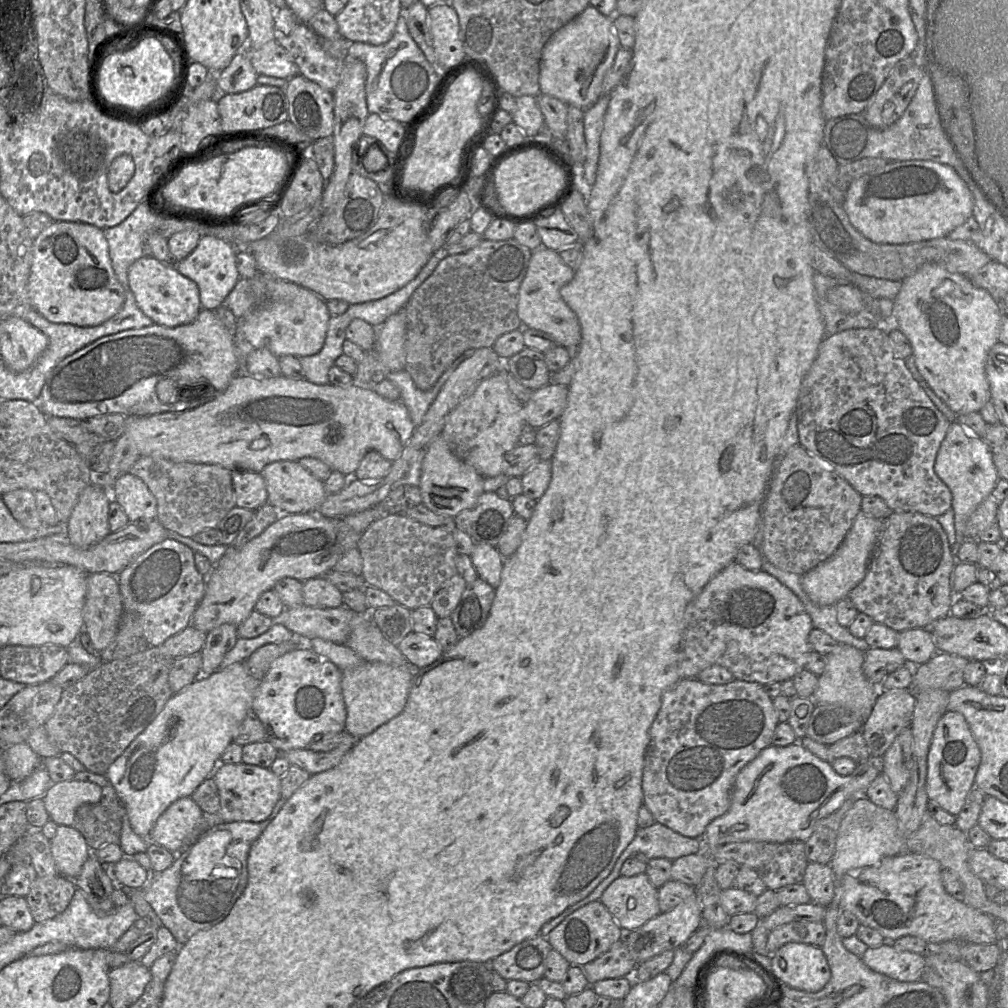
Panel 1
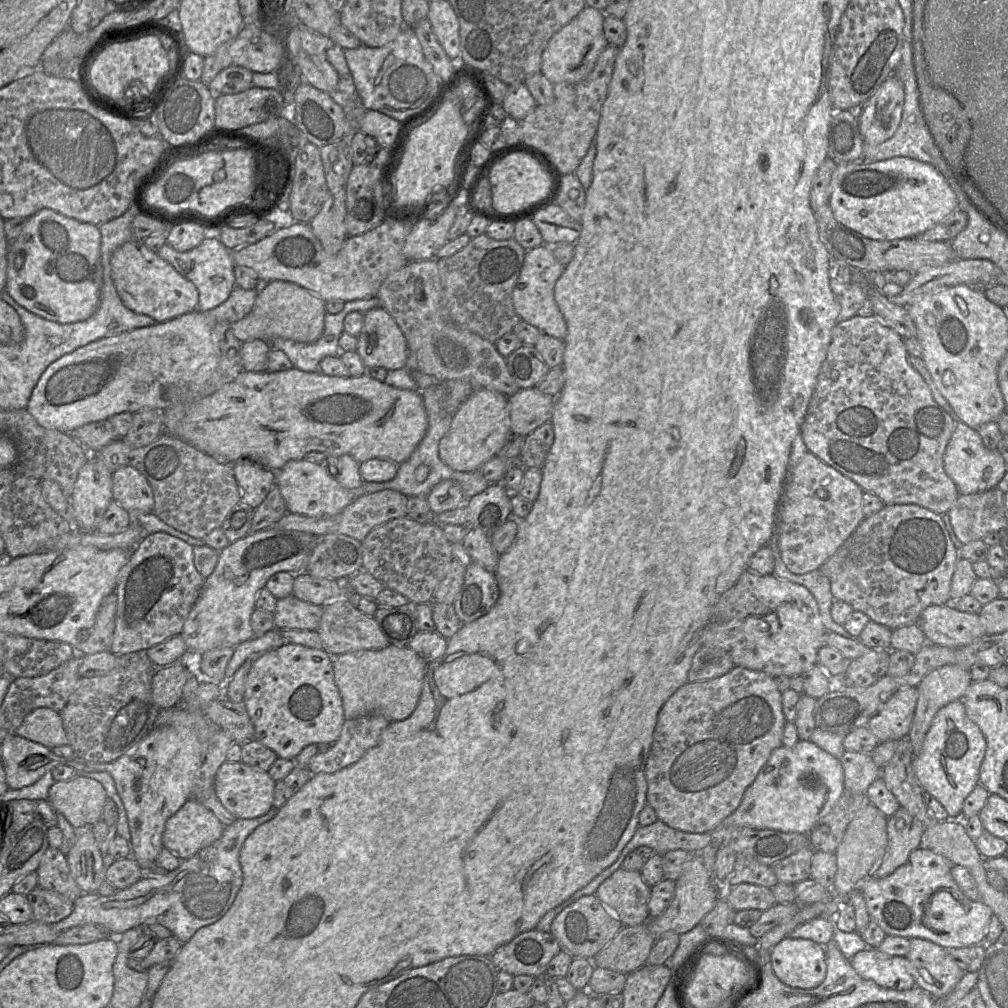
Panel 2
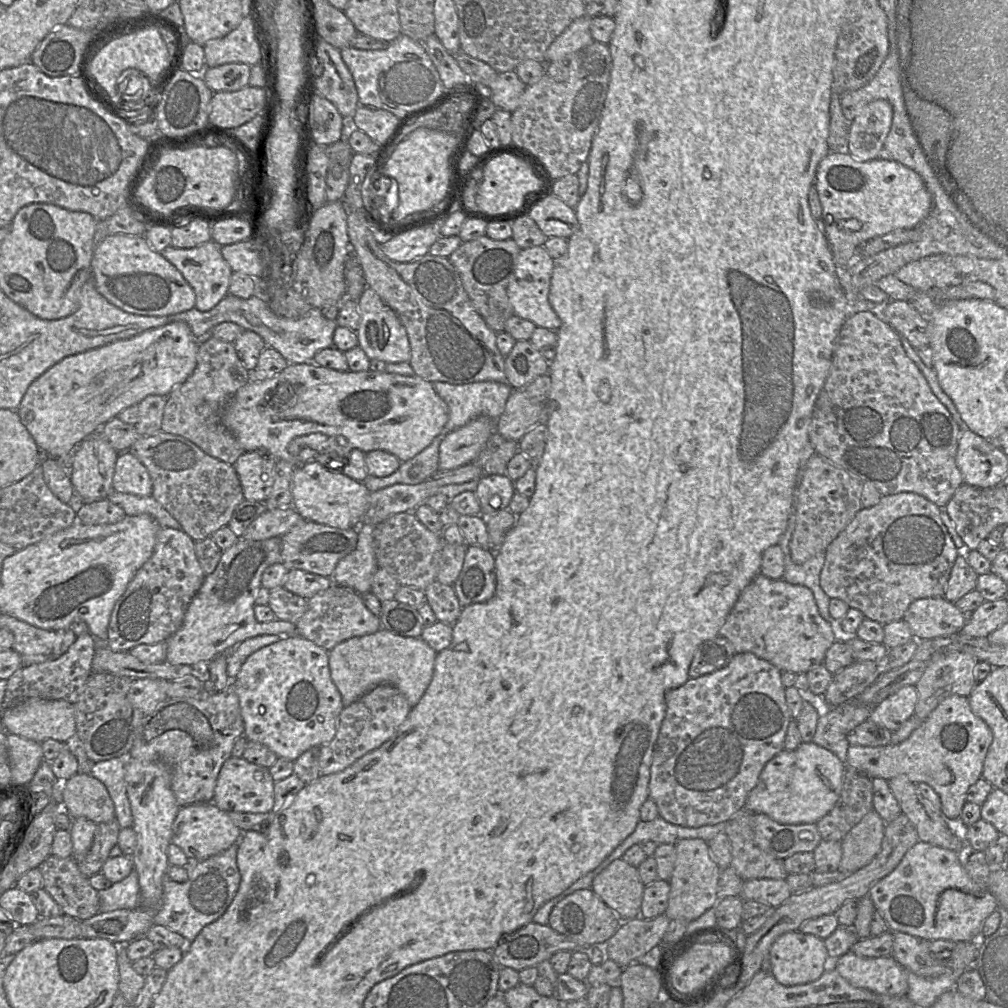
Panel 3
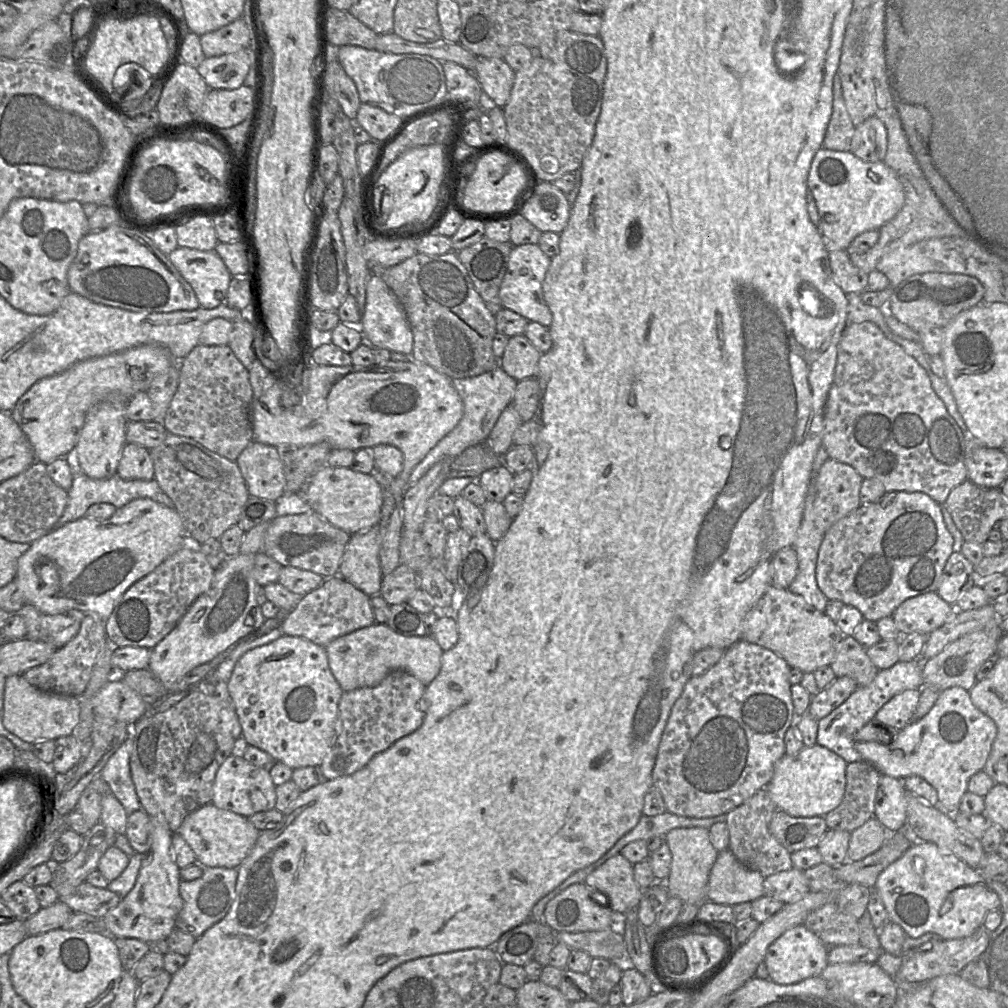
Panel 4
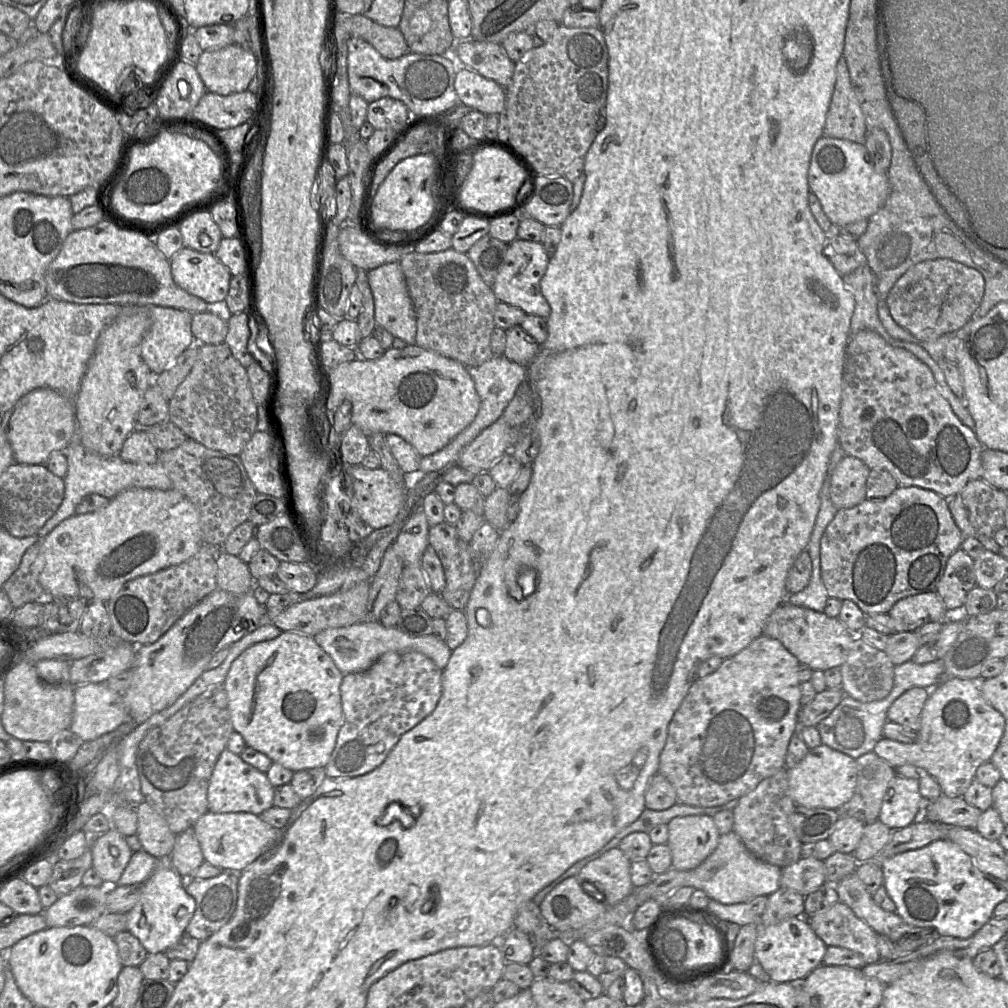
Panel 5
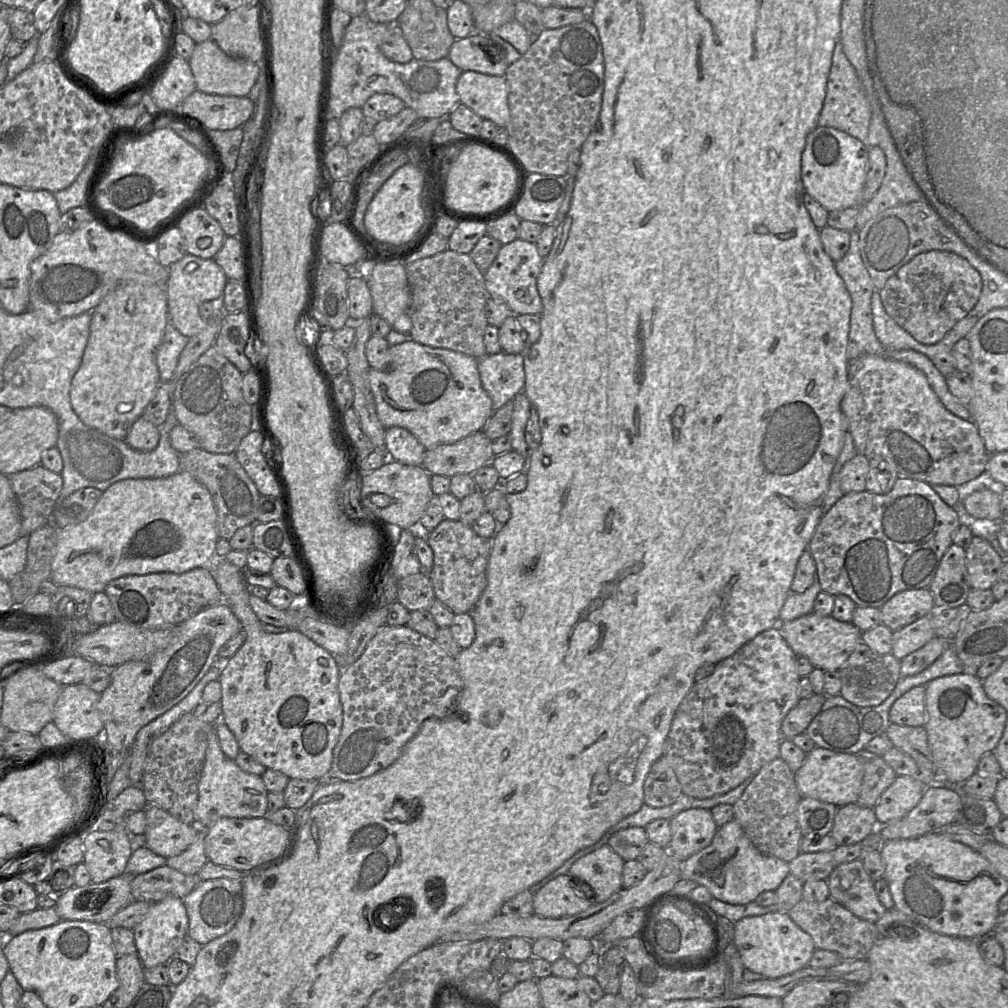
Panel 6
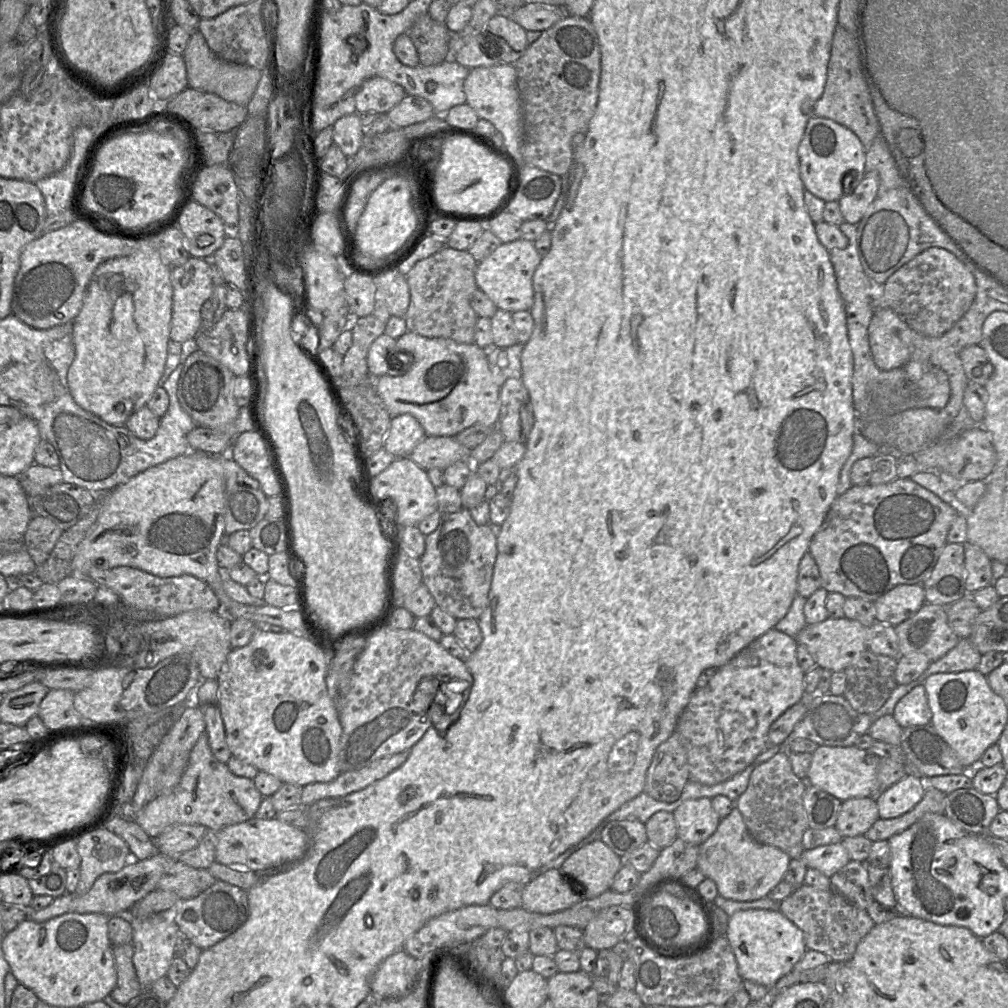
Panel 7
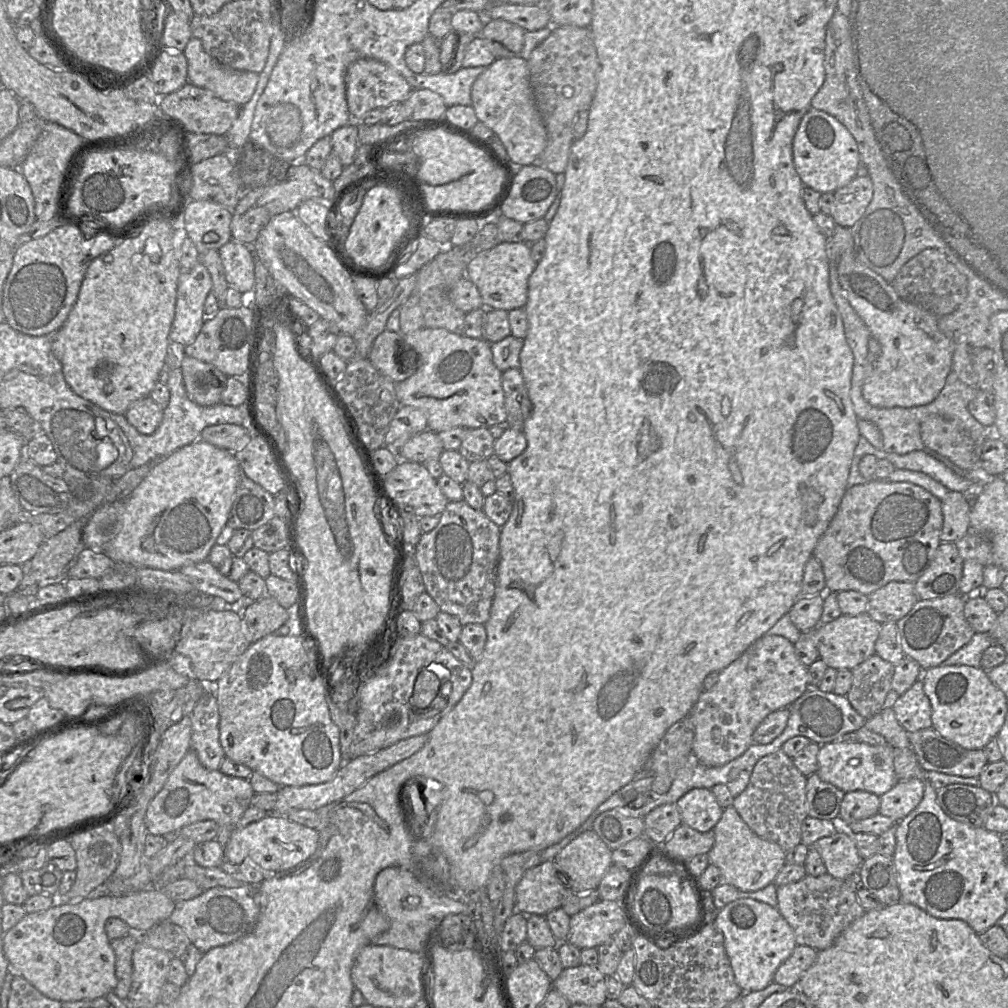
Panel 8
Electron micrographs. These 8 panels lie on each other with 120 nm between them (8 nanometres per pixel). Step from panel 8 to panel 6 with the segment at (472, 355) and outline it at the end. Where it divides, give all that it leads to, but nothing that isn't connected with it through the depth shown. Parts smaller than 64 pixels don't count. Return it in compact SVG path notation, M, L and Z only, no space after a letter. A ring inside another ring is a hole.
M412 339L390 346L389 355L390 364L385 371L371 367L369 370L377 416L386 429L395 426L405 428L426 449L452 444L474 432L482 431L494 410L492 400L481 383L479 359L450 349L426 346Z

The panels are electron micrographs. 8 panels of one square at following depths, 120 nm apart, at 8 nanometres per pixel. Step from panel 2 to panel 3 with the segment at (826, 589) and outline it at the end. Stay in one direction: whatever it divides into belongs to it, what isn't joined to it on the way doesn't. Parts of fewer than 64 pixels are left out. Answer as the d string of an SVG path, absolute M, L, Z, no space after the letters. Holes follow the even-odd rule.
M825 552L816 554L802 564L795 563L791 554L784 557L785 571L783 579L794 585L802 585L813 593L820 615L828 622L834 624L838 630L838 623L829 612L830 598L820 586L820 573L825 561Z

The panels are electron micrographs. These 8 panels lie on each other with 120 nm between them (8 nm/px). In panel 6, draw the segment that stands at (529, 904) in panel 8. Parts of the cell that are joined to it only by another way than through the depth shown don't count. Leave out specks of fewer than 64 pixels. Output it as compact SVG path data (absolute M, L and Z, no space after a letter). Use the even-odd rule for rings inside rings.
M559 875L555 879L544 885L536 894L533 895L534 913L544 918L563 918L576 915L588 909L593 903L583 897L582 894L572 888L571 881L575 881L569 875Z

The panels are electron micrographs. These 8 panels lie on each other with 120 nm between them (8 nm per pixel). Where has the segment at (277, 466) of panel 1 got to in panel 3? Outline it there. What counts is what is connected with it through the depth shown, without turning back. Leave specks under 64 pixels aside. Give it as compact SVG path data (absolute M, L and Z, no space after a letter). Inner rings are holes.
M315 460L297 466L293 474L292 507L304 519L323 525L358 530L370 493L362 482L331 471Z

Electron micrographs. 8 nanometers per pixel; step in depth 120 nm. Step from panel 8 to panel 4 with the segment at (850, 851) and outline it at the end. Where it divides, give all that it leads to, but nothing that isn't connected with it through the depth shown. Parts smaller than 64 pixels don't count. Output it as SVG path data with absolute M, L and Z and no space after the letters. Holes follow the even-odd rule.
M792 867L790 870L765 877L764 895L771 896L785 904L801 900L810 891L804 871Z

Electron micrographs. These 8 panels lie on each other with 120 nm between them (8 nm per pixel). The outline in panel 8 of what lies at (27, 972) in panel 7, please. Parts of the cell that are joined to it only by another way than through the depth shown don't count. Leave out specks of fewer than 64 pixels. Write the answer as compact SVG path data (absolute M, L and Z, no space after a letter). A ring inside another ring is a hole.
M157 888L123 895L89 896L75 903L56 902L49 909L27 913L3 935L10 968L41 994L56 1001L93 1000L117 985L115 955L105 932L108 918L119 918L133 933L143 933L169 919L175 902Z

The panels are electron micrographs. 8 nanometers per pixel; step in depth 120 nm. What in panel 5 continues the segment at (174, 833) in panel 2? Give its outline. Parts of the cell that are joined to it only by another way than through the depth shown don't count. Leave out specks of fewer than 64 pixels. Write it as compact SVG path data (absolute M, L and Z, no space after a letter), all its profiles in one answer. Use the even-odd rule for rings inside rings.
M207 811L193 826L204 859L223 871L240 873L269 850L278 840L280 829L274 828L259 815L245 812L213 813Z

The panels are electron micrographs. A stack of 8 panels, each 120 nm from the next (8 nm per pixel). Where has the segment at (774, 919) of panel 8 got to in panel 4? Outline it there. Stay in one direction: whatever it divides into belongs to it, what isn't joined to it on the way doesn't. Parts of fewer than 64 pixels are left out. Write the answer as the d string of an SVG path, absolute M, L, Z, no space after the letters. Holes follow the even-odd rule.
M797 925L784 932L767 949L763 962L767 966L769 979L776 984L791 985L807 978L820 976L828 965L827 947L817 934L805 925Z

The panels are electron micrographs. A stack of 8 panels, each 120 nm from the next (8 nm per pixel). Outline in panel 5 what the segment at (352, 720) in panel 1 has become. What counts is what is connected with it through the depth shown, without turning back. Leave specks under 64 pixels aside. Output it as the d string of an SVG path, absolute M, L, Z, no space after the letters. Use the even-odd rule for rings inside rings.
M360 622L350 626L325 629L316 634L314 640L332 658L337 668L343 673L363 672L384 653L419 652L430 658L442 671L447 666L451 650L434 634L411 637L396 627L385 627L380 622Z

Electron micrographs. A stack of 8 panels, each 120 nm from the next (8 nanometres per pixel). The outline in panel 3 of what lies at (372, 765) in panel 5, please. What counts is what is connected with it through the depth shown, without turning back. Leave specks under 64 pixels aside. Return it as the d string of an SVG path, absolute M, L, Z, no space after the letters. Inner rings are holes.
M380 684L357 701L343 707L335 736L329 743L320 746L320 775L342 771L360 757L381 746L393 736L411 708L404 695L391 684Z

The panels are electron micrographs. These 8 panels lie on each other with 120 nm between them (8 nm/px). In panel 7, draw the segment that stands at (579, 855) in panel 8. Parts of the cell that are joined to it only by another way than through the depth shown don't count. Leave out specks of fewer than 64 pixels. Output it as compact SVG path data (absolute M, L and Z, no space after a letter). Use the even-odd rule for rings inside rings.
M596 839L572 853L560 872L573 891L583 890L584 898L593 899L611 889L614 877L622 866L622 858L601 839Z

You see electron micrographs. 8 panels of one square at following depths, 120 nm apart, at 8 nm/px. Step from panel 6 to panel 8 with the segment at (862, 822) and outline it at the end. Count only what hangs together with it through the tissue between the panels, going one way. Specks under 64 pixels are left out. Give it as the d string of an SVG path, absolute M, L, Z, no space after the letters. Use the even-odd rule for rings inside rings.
M867 791L845 793L839 813L839 825L849 825L876 815L880 808L880 797Z

